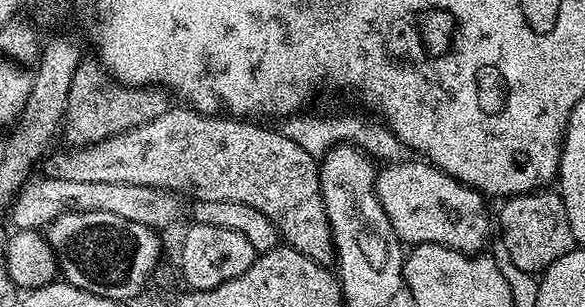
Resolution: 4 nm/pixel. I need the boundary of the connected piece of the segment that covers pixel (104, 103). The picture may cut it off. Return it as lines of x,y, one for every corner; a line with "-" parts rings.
84,56
73,75
73,83
69,83
67,110
63,112
61,137
68,141
68,146
89,146
95,141
104,141
107,137
117,136
127,129
137,128
141,124
152,122
157,115
162,115
173,105
168,90
154,85
123,85
108,73
99,61
98,56

